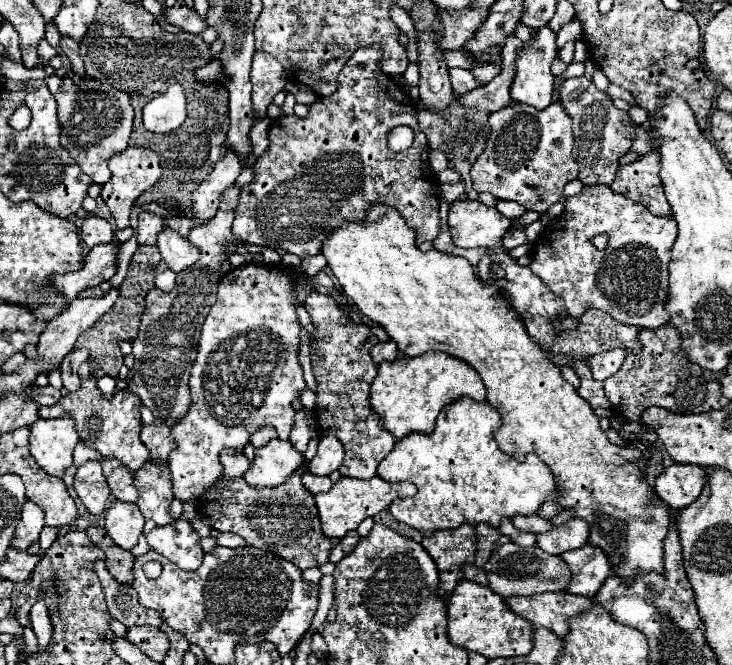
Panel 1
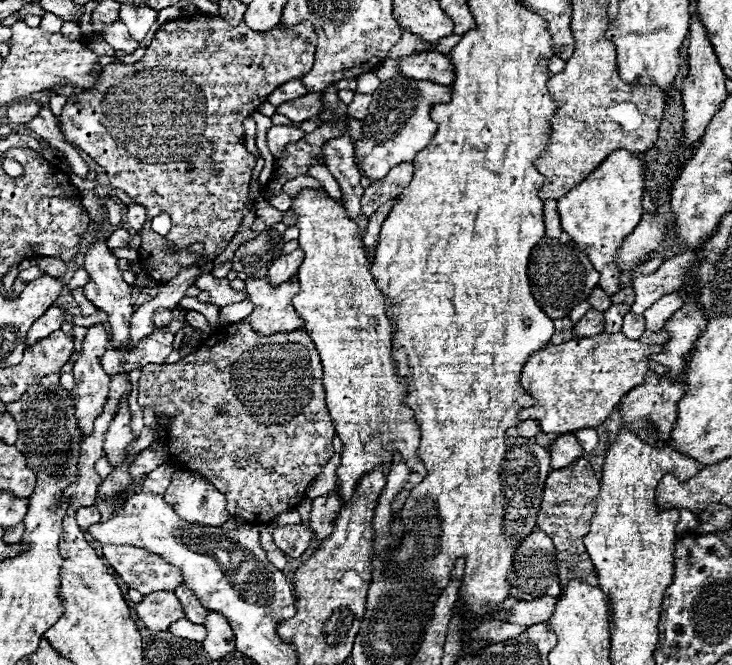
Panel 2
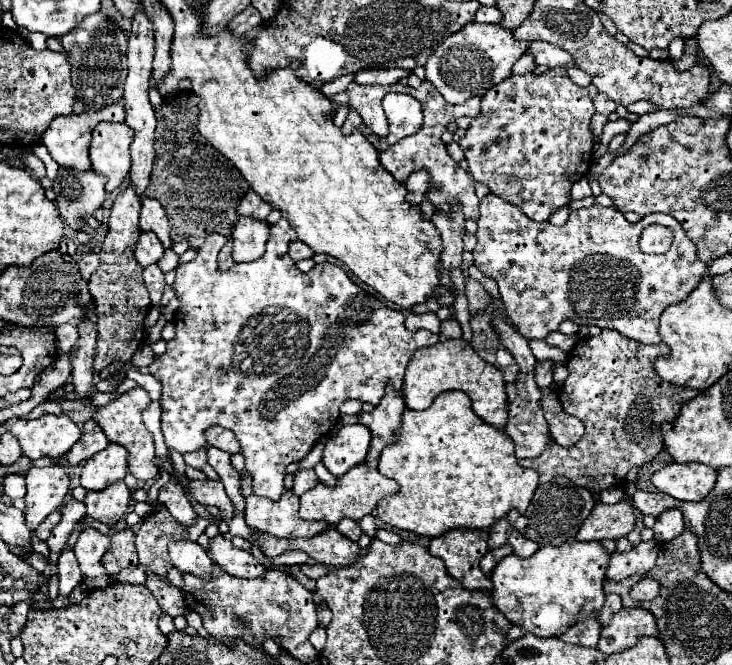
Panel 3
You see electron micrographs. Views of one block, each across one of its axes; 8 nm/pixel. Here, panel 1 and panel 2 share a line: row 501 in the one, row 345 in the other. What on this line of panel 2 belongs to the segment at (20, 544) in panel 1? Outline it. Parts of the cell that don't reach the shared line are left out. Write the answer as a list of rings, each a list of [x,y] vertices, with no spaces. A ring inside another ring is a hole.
[[[56,306],[48,308],[48,310],[32,324],[32,328],[28,330],[26,344],[32,346],[34,340],[40,340],[40,338],[44,338],[44,336],[50,336],[50,332],[60,330],[60,326],[64,324],[64,314],[66,314],[66,312],[64,312],[62,308],[56,308]]]

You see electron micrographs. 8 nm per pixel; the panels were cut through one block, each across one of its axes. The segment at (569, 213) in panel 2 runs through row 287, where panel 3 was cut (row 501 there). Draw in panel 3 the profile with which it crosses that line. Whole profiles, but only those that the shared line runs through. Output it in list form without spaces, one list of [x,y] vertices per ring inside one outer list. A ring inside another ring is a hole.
[[[608,488],[606,492],[600,494],[600,502],[604,504],[616,504],[624,498],[624,490],[622,488]]]

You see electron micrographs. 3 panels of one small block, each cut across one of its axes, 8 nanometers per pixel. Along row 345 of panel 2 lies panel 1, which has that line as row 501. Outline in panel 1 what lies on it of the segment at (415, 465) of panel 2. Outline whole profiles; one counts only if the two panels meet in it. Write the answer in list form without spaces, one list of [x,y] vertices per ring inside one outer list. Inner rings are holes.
[[[378,476],[370,478],[370,480],[360,480],[360,478],[342,478],[340,482],[336,482],[328,492],[324,494],[316,494],[316,508],[318,508],[318,516],[322,522],[322,532],[328,538],[342,538],[346,536],[346,532],[356,530],[358,524],[364,518],[376,516],[378,512],[382,512],[384,508],[388,508],[396,498],[402,496],[414,496],[416,486],[410,482],[400,482],[400,484],[390,484]]]

